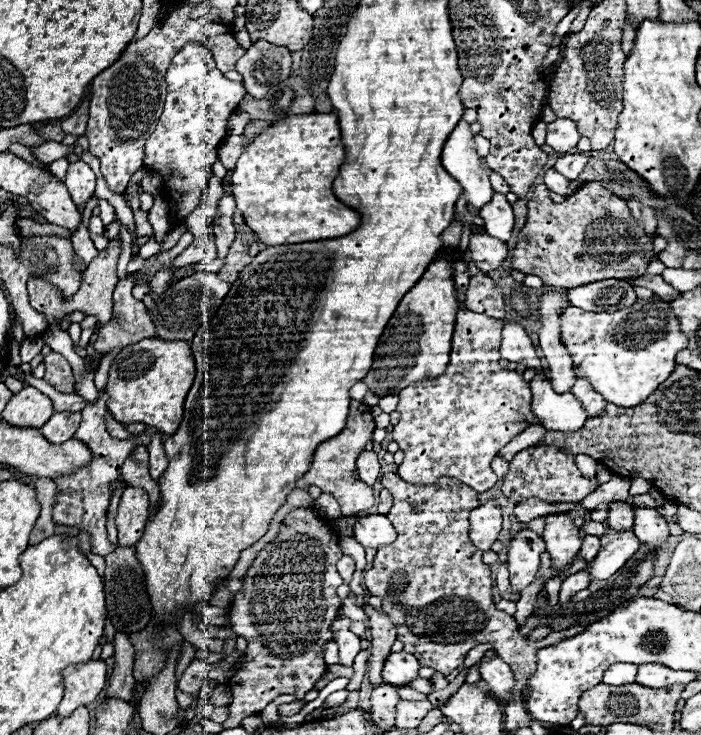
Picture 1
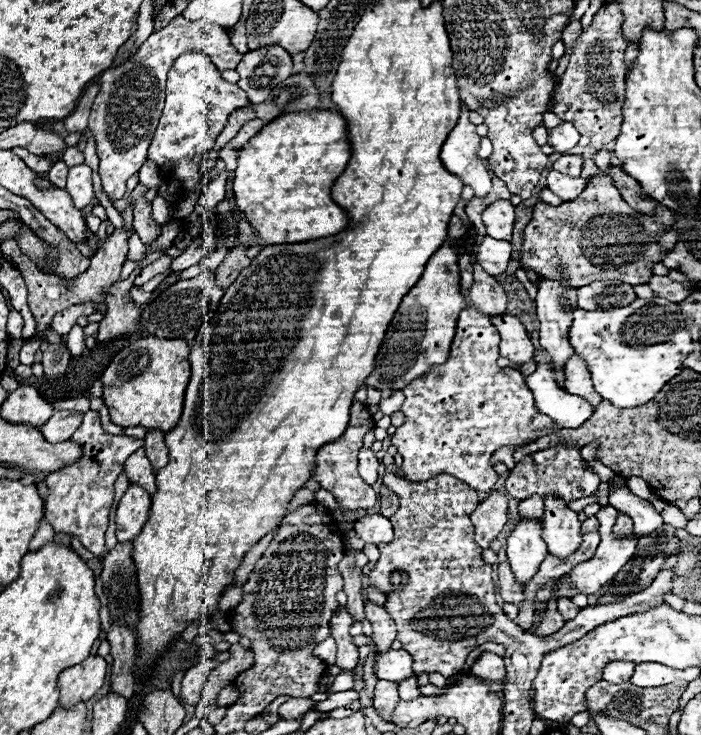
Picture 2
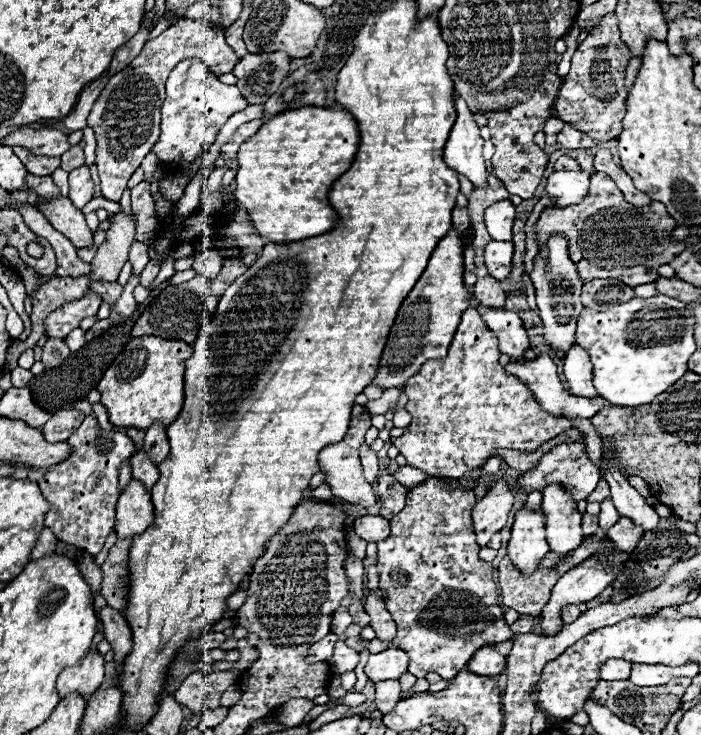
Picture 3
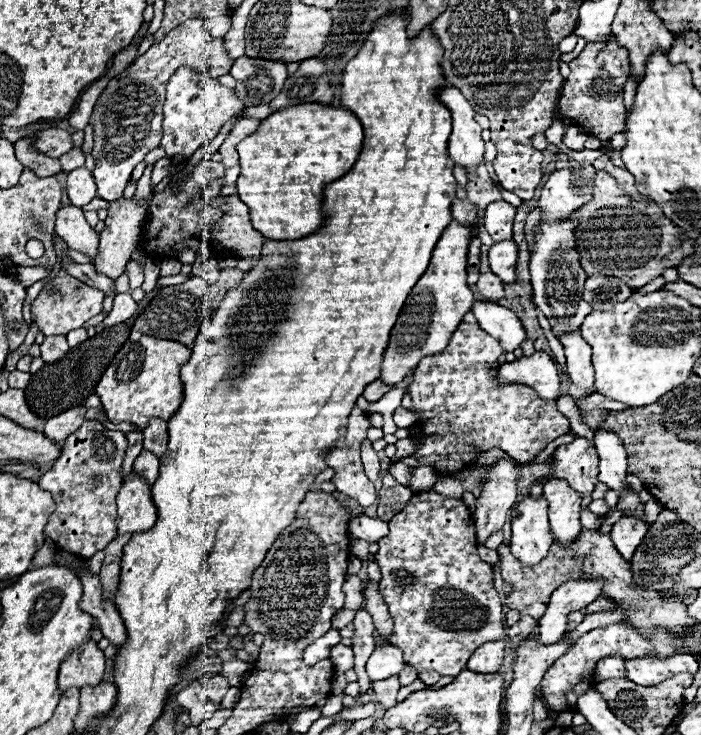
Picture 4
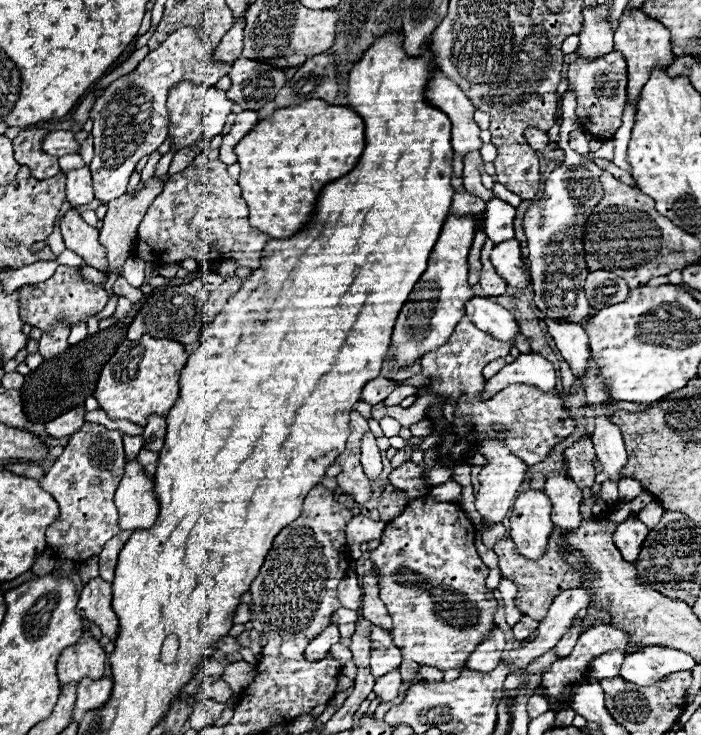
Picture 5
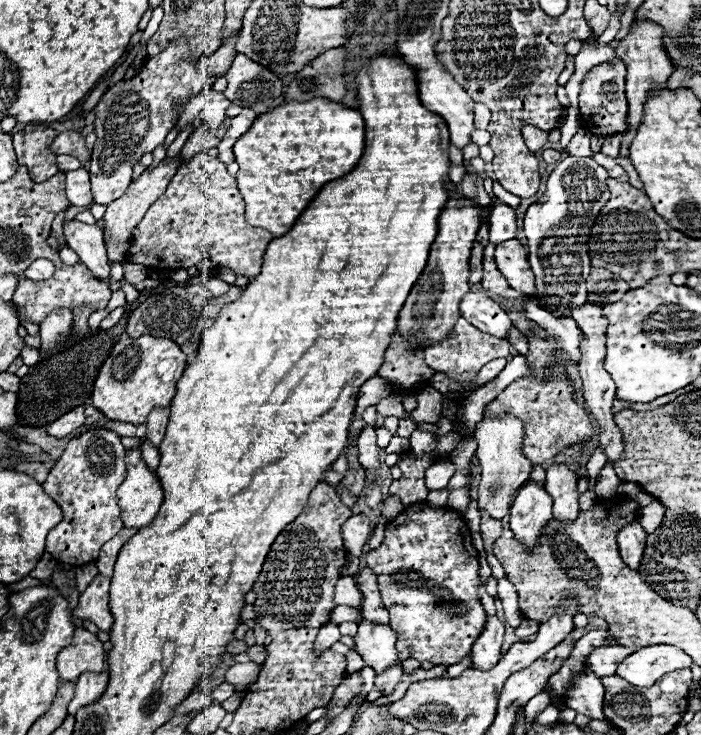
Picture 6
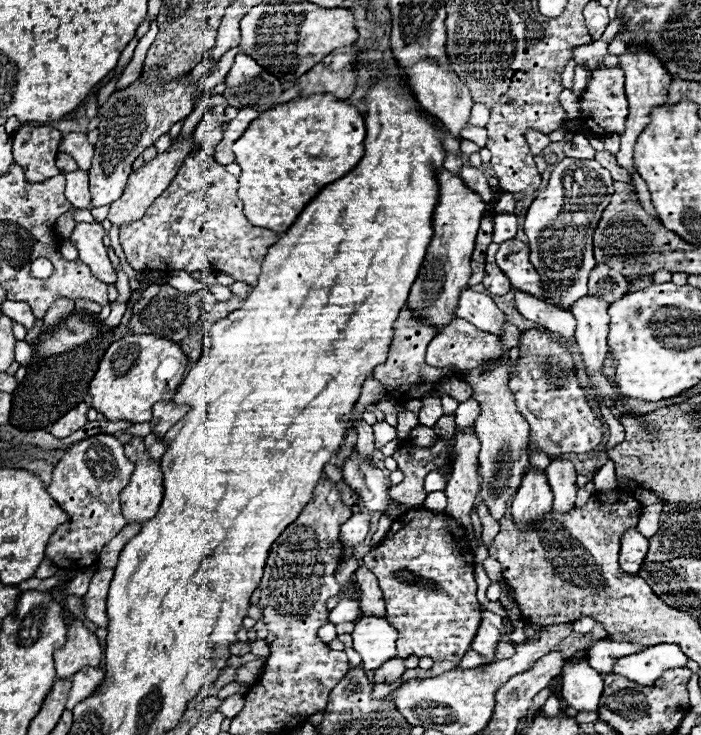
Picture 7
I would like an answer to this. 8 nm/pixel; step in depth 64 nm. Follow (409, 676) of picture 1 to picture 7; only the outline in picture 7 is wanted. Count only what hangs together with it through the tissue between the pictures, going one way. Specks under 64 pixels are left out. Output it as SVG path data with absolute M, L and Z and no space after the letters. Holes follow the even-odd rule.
M362 614L354 624L352 648L362 656L362 666L366 670L376 670L382 662L396 656L396 638L398 632L386 618Z

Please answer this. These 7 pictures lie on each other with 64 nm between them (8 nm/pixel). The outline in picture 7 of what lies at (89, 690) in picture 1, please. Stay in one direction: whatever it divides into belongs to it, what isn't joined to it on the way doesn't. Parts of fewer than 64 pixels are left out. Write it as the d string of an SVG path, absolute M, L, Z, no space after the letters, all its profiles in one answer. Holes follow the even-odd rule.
M72 618L66 630L66 644L54 652L56 676L70 680L80 668L98 668L102 660L102 648L94 632L84 628L82 620Z

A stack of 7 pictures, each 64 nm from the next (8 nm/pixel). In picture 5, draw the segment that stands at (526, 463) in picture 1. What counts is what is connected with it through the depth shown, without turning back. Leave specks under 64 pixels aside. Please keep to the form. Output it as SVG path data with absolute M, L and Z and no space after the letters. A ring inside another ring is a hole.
M584 438L576 444L572 444L570 448L566 448L566 464L568 464L568 470L566 474L580 486L592 486L594 484L594 468L592 468L592 462L596 460L596 454L594 454L594 446L592 446L592 440L590 438Z

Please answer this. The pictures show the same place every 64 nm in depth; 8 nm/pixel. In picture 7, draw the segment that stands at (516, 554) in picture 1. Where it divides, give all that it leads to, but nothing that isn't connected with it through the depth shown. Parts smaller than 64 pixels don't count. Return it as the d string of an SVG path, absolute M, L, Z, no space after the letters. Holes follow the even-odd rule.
M530 466L518 486L512 502L512 518L520 528L528 526L530 520L540 518L552 510L552 490L544 470Z

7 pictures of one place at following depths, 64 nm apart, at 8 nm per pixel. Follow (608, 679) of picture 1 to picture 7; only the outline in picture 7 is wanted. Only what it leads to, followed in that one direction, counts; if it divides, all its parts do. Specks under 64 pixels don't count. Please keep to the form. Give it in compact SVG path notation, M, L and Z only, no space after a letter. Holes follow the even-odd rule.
M604 638L592 644L592 648L588 650L588 662L600 674L610 674L614 666L614 658L620 658L622 654L634 654L640 650L644 650L644 646L640 644L626 644L626 642L614 642L610 638Z

